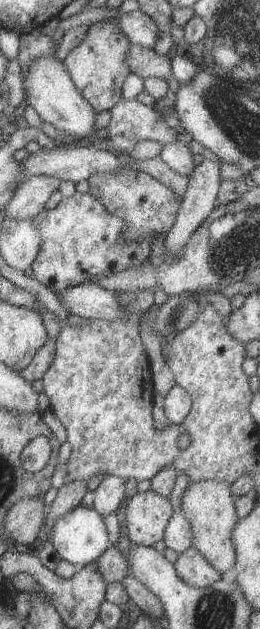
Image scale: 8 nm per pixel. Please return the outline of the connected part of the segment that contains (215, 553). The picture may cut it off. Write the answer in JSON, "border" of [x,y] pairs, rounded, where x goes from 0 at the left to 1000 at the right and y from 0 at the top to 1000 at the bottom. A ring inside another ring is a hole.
{"border":[[[823,763],[731,765],[700,792],[700,817],[738,838],[742,870],[842,906],[854,916],[896,911],[908,874],[892,862],[892,844],[919,828],[919,820],[892,785],[892,769]]]}

